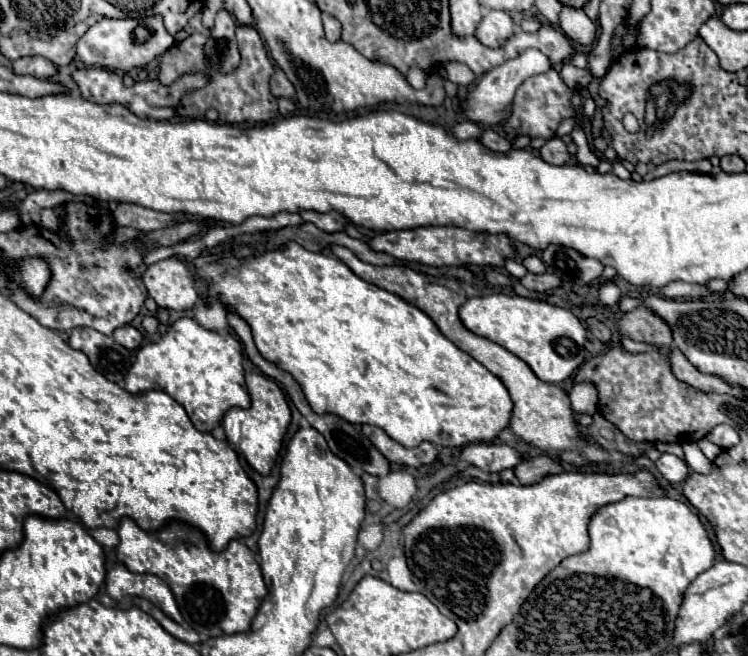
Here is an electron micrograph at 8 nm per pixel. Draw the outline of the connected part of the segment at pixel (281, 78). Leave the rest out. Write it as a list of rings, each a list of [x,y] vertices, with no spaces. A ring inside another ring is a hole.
[[[275,69],[273,77],[271,77],[271,93],[273,93],[273,97],[285,97],[285,99],[291,99],[295,93],[293,85],[289,83],[289,79],[285,77],[285,73],[281,69]]]

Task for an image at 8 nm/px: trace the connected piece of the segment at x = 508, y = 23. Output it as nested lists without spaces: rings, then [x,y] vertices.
[[[487,11],[479,23],[475,37],[487,47],[501,47],[515,31],[515,23],[505,11]]]

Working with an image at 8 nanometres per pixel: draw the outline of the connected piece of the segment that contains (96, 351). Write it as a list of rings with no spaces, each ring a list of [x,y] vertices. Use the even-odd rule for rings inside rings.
[[[77,327],[69,335],[69,345],[87,355],[89,363],[97,373],[109,377],[109,381],[123,387],[125,373],[131,367],[131,351],[125,349],[125,371],[123,371],[123,345],[119,345],[113,337],[99,333],[97,329]]]

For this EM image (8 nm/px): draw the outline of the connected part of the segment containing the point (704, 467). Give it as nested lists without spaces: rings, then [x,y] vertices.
[[[683,443],[683,453],[685,453],[685,461],[689,465],[691,471],[697,473],[709,473],[711,471],[711,461],[703,455],[703,451],[699,449],[697,443]]]

